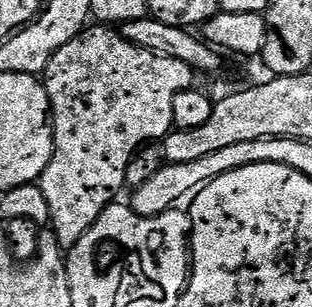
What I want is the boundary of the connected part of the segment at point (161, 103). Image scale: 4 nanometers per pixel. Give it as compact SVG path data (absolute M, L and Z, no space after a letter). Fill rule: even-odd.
M88 25L84 27L80 35L73 37L73 41L69 41L69 45L61 45L61 49L57 49L57 53L53 53L46 71L41 76L41 82L51 102L51 125L55 132L55 148L45 173L37 180L37 186L41 189L41 193L45 193L45 201L49 201L49 213L51 214L49 227L50 230L55 232L60 247L69 249L77 241L81 241L81 237L85 237L85 233L93 225L93 221L97 221L97 217L101 217L104 209L120 198L119 190L124 190L125 173L129 161L140 147L150 144L152 141L162 141L172 131L175 127L173 101L177 97L177 93L192 90L194 83L191 82L194 79L197 79L196 72L192 71L189 65L185 65L185 61L177 61L153 53L149 49L141 49L128 41L118 30L107 25Z

